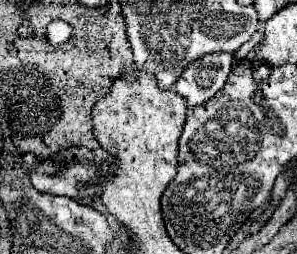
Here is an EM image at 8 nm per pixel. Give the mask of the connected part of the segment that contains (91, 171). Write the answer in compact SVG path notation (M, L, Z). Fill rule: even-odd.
M73 164L73 166L67 166L59 176L39 176L39 174L33 174L31 176L31 184L39 190L39 192L51 192L51 194L61 194L61 196L69 196L69 198L75 198L79 200L81 204L91 204L93 196L97 194L95 188L87 188L87 190L77 190L75 188L75 182L77 180L93 180L97 174L97 168L95 166L79 166L79 164Z

